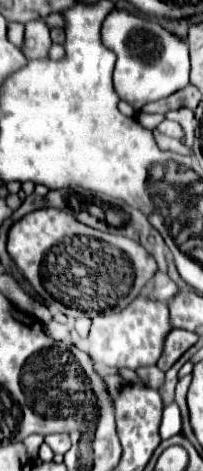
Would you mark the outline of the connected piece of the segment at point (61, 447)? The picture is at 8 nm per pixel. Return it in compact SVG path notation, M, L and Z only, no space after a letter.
M46 435L44 443L48 443L50 449L54 453L60 453L60 455L64 455L70 449L70 437L68 435Z

